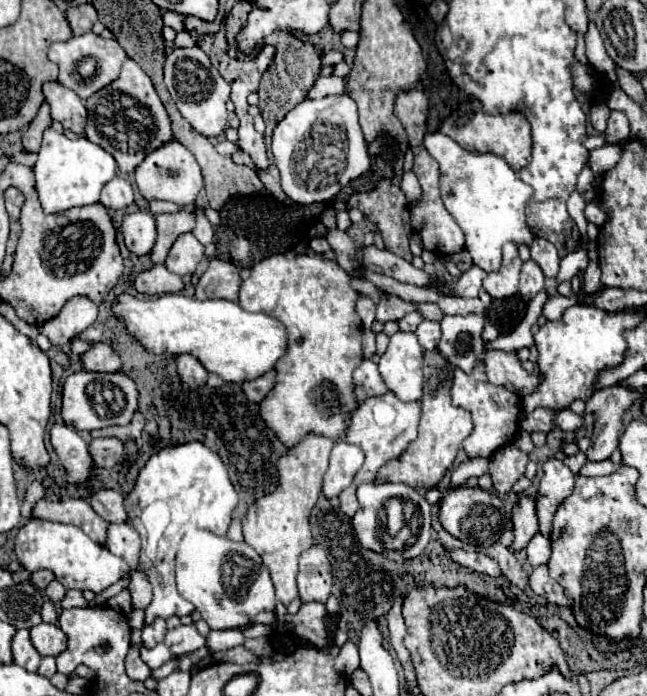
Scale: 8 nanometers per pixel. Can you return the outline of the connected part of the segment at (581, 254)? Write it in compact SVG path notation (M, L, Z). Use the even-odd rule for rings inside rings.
M581 243L579 249L567 253L563 259L561 259L561 269L557 273L557 281L567 281L571 277L575 277L579 271L585 271L589 265L589 255L587 255L587 245Z

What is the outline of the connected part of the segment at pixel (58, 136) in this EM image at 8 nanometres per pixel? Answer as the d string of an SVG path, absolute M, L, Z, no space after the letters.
M47 129L43 135L43 143L39 149L39 159L33 167L37 193L43 209L47 213L67 211L71 207L83 207L99 201L99 193L117 175L117 163L111 153L107 153L97 143L89 141L85 135L75 139L65 133L57 133L55 129Z

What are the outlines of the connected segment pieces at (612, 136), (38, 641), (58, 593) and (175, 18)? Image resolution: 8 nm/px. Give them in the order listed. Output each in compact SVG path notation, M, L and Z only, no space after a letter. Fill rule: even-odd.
M611 111L606 131L603 133L605 141L619 143L623 139L629 139L629 136L630 123L626 115L620 111Z
M39 623L31 629L31 641L41 655L57 657L67 647L65 633L51 623Z
M51 581L51 583L47 585L47 589L45 589L45 595L47 595L55 605L61 603L61 599L65 597L65 593L67 593L67 589L65 589L59 581Z
M165 11L163 13L163 21L165 26L175 29L175 31L183 31L183 17L179 13L171 13L171 11Z

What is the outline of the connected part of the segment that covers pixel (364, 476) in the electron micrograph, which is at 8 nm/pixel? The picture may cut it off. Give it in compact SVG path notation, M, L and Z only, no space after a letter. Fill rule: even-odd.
M387 391L381 397L371 397L371 399L367 399L365 403L361 403L357 407L357 411L351 415L351 423L349 423L347 431L345 431L347 433L345 441L347 443L355 443L355 445L359 445L365 451L365 463L359 469L359 473L355 475L353 483L339 495L339 501L341 501L339 507L341 507L341 511L345 515L353 517L355 511L357 511L357 507L359 507L357 499L355 499L355 489L361 483L373 481L375 475L377 475L377 471L379 471L379 467L383 463L387 463L389 459L399 457L407 449L407 445L415 439L419 417L421 417L419 403L403 403L391 391Z

